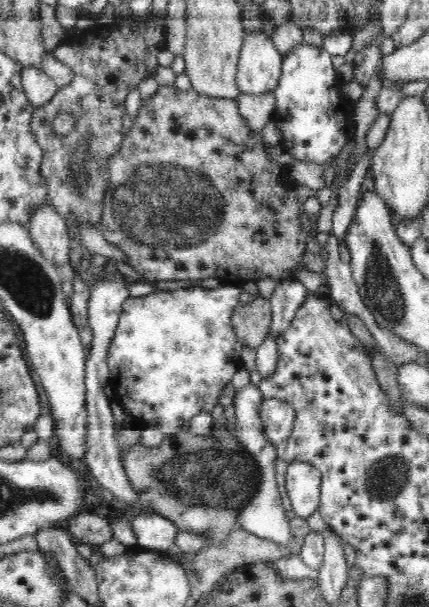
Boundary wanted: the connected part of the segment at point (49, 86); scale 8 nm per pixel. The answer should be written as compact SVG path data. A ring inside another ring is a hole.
M24 65L21 82L27 98L35 107L48 103L59 90L54 80L40 68L25 67Z

